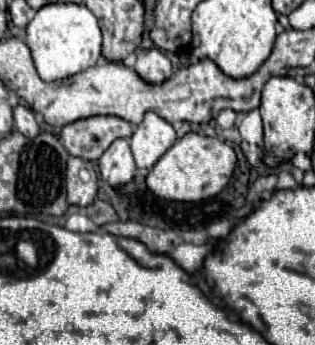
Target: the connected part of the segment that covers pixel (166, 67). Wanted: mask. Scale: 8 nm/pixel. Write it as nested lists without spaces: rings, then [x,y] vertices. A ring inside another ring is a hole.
[[[150,48],[150,50],[138,50],[136,52],[136,64],[134,70],[138,72],[140,78],[144,78],[146,82],[152,84],[160,84],[166,78],[172,76],[172,64],[166,58],[164,52],[160,52],[158,48]]]

